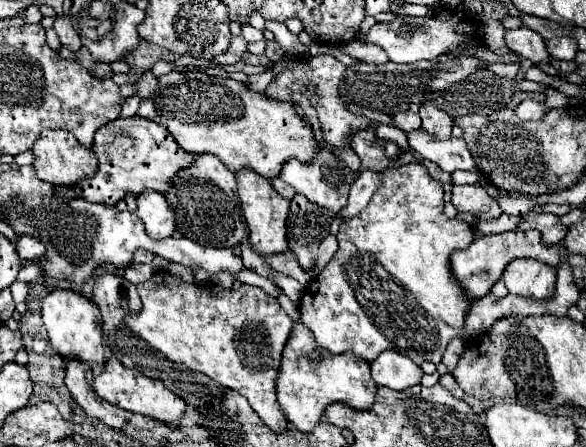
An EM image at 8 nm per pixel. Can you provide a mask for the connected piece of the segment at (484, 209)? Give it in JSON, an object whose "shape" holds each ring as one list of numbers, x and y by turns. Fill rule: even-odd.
{"shape":[[479,184,453,186,451,194,453,194,451,202,457,210,471,212,473,216,483,218,483,220,491,220,491,218,497,218,501,214,501,208,495,202,495,198,491,198,487,194,487,190]]}

